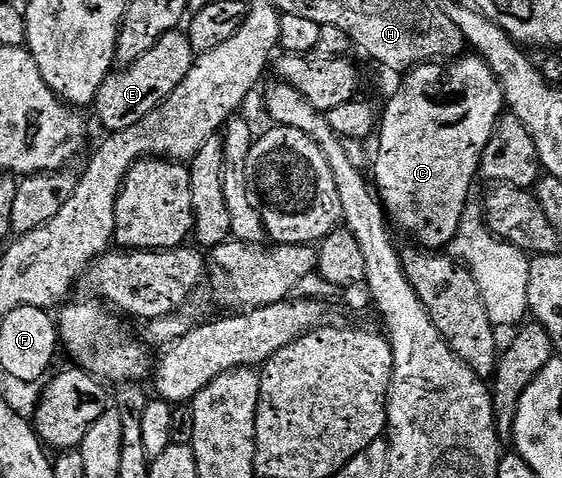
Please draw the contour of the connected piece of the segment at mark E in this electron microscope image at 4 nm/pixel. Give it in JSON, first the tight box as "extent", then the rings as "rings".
{"extent":[94,29,198,133],"rings":[[[172,29],[146,55],[133,65],[125,65],[109,73],[108,77],[98,87],[98,95],[94,102],[96,117],[105,125],[108,133],[126,131],[126,127],[134,127],[138,119],[146,119],[150,111],[154,111],[170,94],[176,90],[178,83],[190,75],[198,54],[192,50],[192,44],[187,32]]]}

